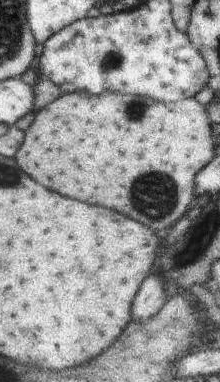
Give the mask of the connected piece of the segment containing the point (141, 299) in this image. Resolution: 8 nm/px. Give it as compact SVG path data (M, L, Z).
M149 275L133 299L133 319L143 321L153 317L165 305L165 284L161 275Z

